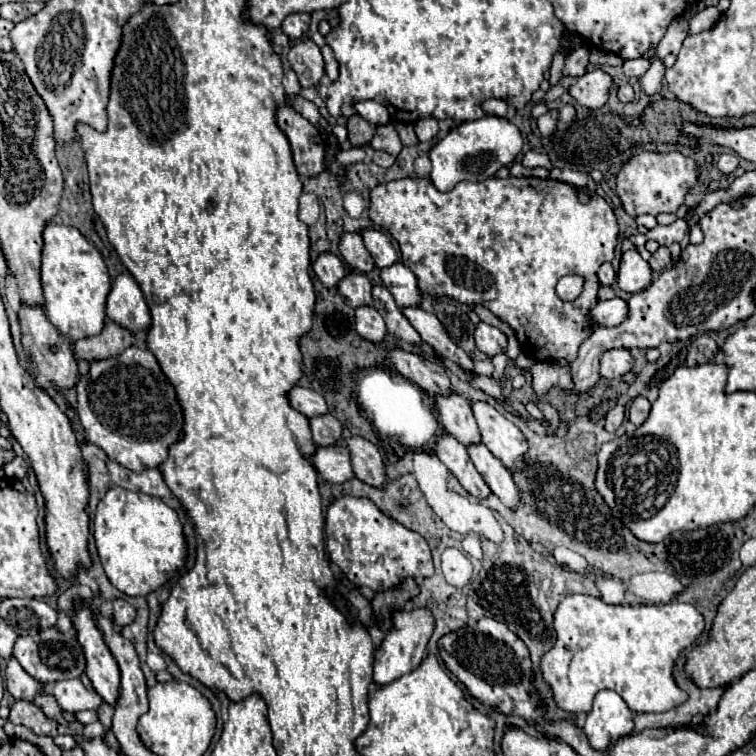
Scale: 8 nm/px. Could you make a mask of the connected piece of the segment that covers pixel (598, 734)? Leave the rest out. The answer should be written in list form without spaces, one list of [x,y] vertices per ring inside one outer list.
[[[601,690],[593,700],[583,732],[587,734],[591,748],[603,752],[613,742],[633,732],[631,710],[617,692]]]

